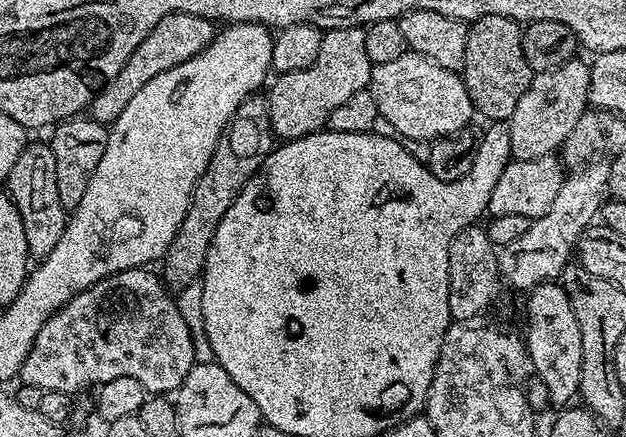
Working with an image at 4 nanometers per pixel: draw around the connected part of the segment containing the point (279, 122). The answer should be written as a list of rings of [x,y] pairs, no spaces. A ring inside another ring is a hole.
[[[362,27],[324,31],[319,44],[319,56],[315,56],[310,66],[299,72],[277,74],[268,83],[267,101],[274,139],[288,140],[316,134],[328,123],[331,112],[335,112],[339,104],[344,104],[350,96],[355,96],[355,92],[368,87],[373,68],[365,51],[365,32]]]

